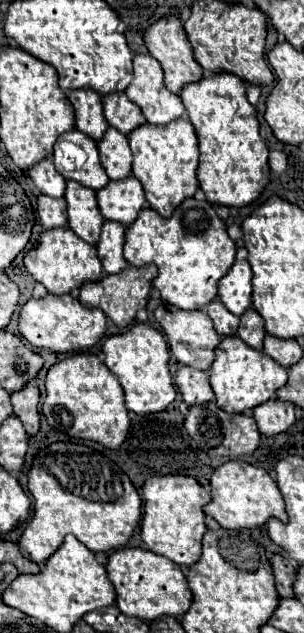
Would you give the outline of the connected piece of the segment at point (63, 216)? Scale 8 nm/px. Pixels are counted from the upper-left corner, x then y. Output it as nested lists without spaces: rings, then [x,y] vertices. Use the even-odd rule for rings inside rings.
[[[37,196],[37,216],[41,220],[43,230],[65,226],[67,224],[67,208],[63,198],[51,198],[51,196]]]

